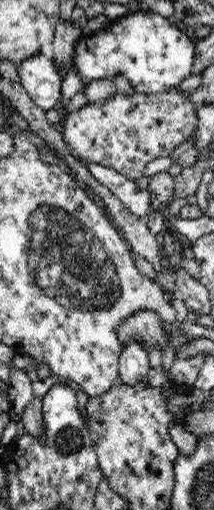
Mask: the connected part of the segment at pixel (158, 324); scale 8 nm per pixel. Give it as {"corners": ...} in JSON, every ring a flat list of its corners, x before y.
{"corners":[[141,309,119,323,117,329,119,342,121,345,128,345,135,337,148,352,156,345,162,350,166,345,171,345,175,353,180,351,180,345,192,343,192,338,188,335,179,330,166,332,162,325,164,325,164,320,158,312]]}

